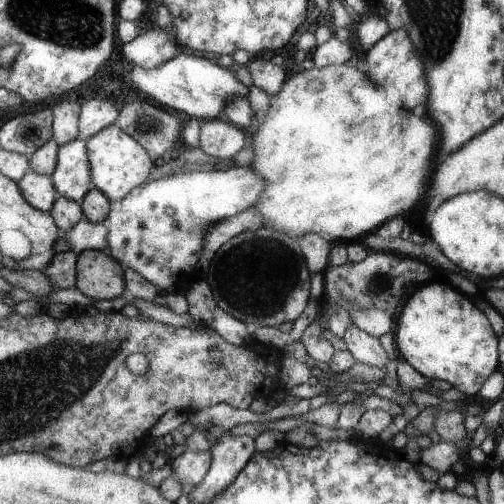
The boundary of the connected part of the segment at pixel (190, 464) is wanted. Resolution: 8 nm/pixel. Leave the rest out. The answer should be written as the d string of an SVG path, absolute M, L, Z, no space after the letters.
M187 450L182 456L170 460L173 469L172 476L182 484L182 501L190 498L188 492L190 492L192 487L198 486L200 480L206 476L206 472L211 466L211 458L212 454L209 450Z

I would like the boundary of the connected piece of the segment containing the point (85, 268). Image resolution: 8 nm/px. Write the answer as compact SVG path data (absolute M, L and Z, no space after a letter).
M100 250L78 255L77 289L94 300L112 300L124 292L125 276L120 263Z

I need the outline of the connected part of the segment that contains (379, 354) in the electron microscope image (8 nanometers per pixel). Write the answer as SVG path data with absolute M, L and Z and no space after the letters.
M354 324L348 326L348 330L344 332L342 338L347 344L347 350L358 363L375 366L375 368L386 372L388 364L390 364L390 356L384 350L384 346L380 344L378 338L363 332Z

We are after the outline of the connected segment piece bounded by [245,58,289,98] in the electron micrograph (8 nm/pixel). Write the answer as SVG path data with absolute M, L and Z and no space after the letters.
M250 59L245 66L252 76L253 86L264 90L270 98L280 92L286 78L289 78L283 66L274 65L268 60Z

